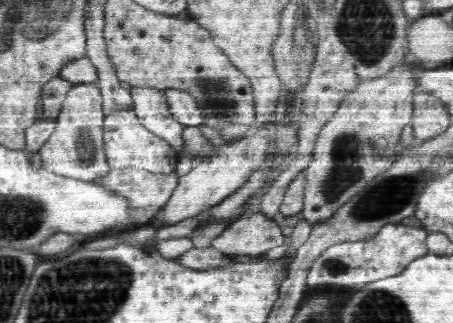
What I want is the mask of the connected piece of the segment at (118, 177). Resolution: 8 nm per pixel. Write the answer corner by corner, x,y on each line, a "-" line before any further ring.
111,168
108,175
96,178
95,181
102,182
110,192
122,194
122,196
129,198
134,209
132,211
134,225
140,227
150,224
159,209
166,205
176,189
179,178
175,171
169,175
158,176
138,168

